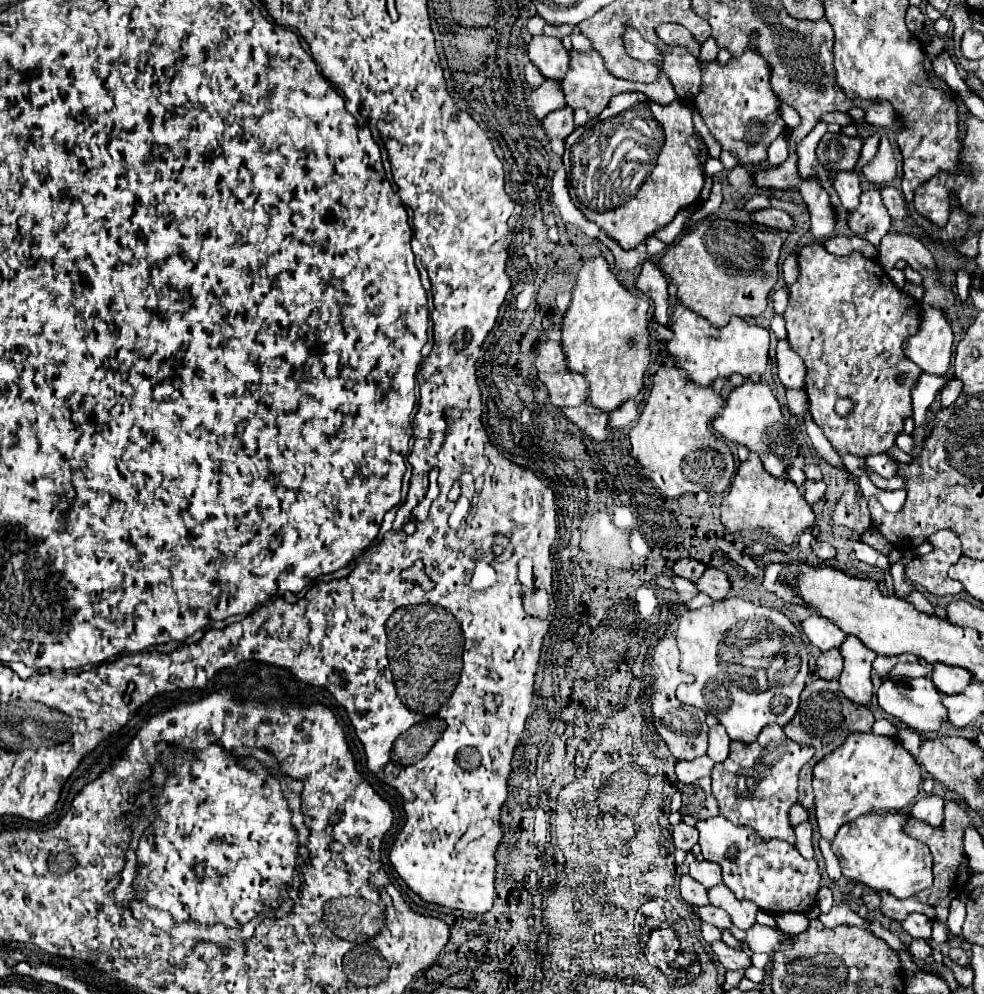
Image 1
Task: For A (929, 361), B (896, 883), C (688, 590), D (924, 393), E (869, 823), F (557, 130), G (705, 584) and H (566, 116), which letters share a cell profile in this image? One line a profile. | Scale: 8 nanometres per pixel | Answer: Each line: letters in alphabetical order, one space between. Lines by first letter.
A
B E
C
D
F H
G

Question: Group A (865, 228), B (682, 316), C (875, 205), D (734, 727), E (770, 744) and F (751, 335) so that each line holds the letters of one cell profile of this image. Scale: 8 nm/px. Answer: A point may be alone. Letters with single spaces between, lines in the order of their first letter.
A C
B F
D
E

